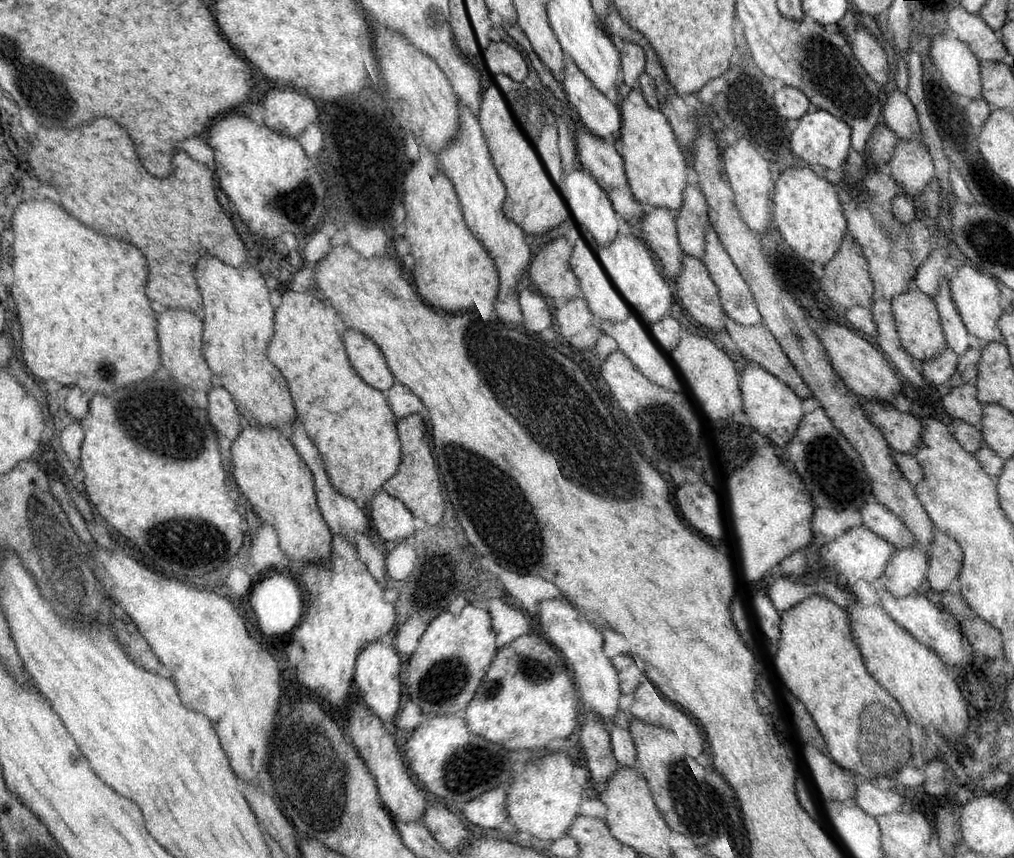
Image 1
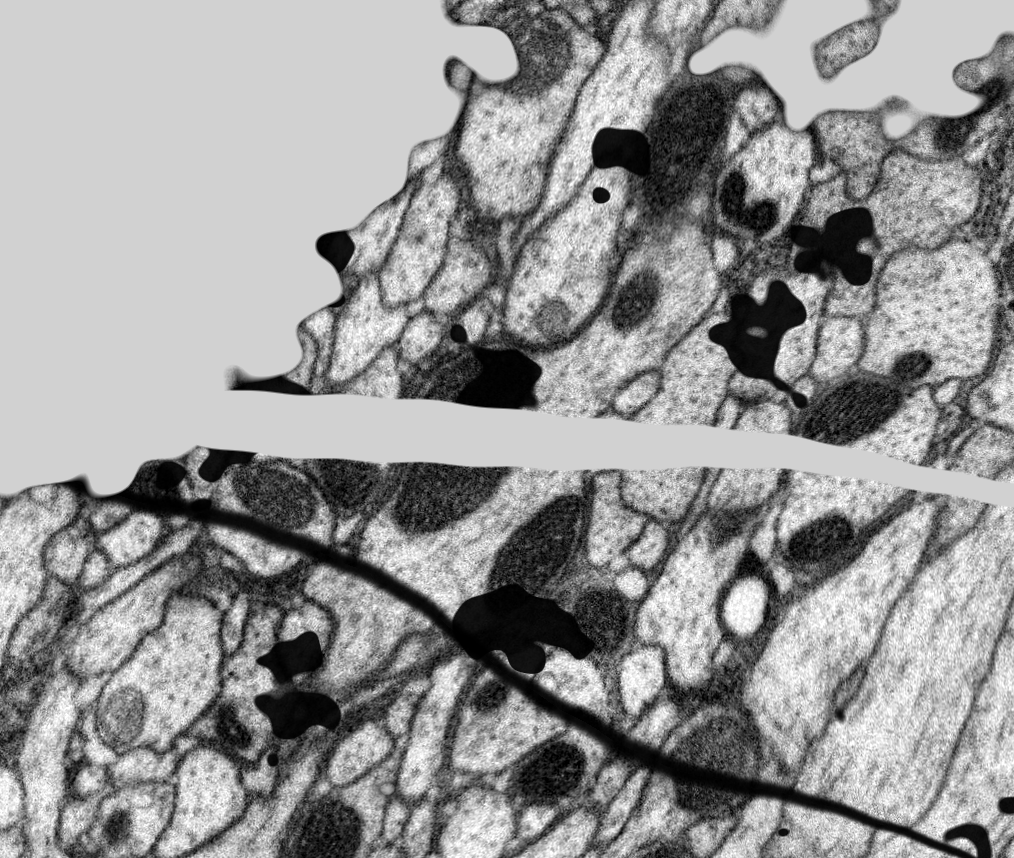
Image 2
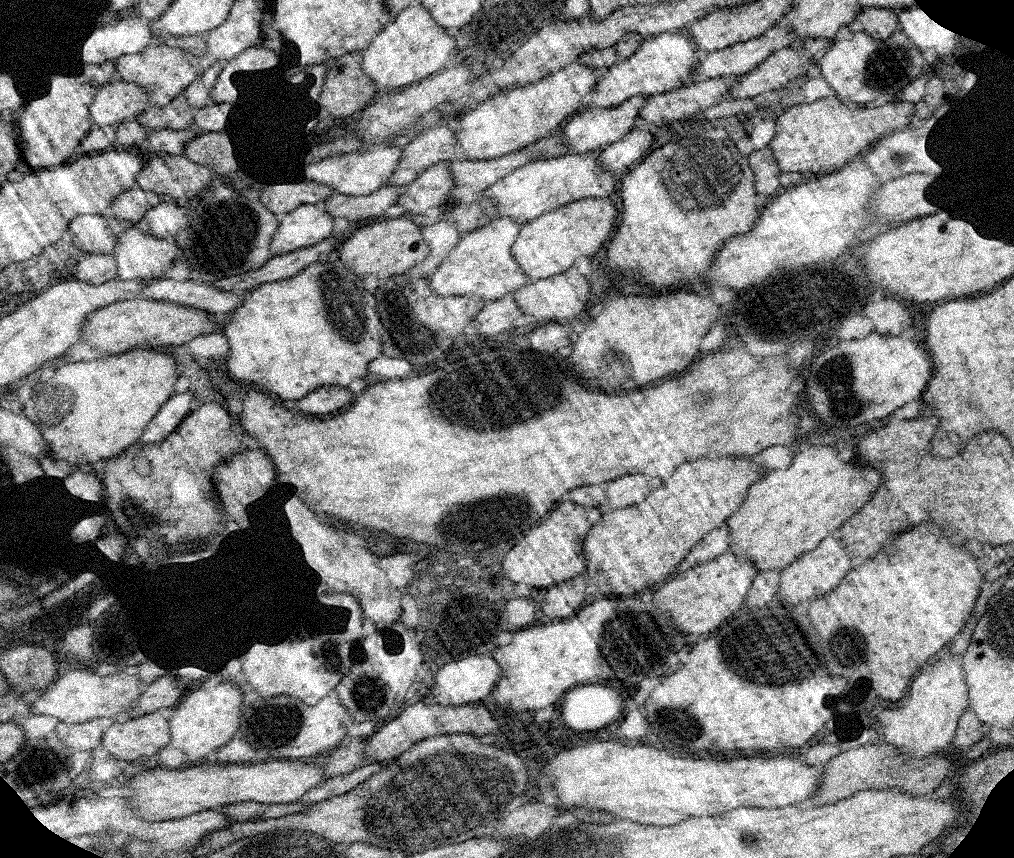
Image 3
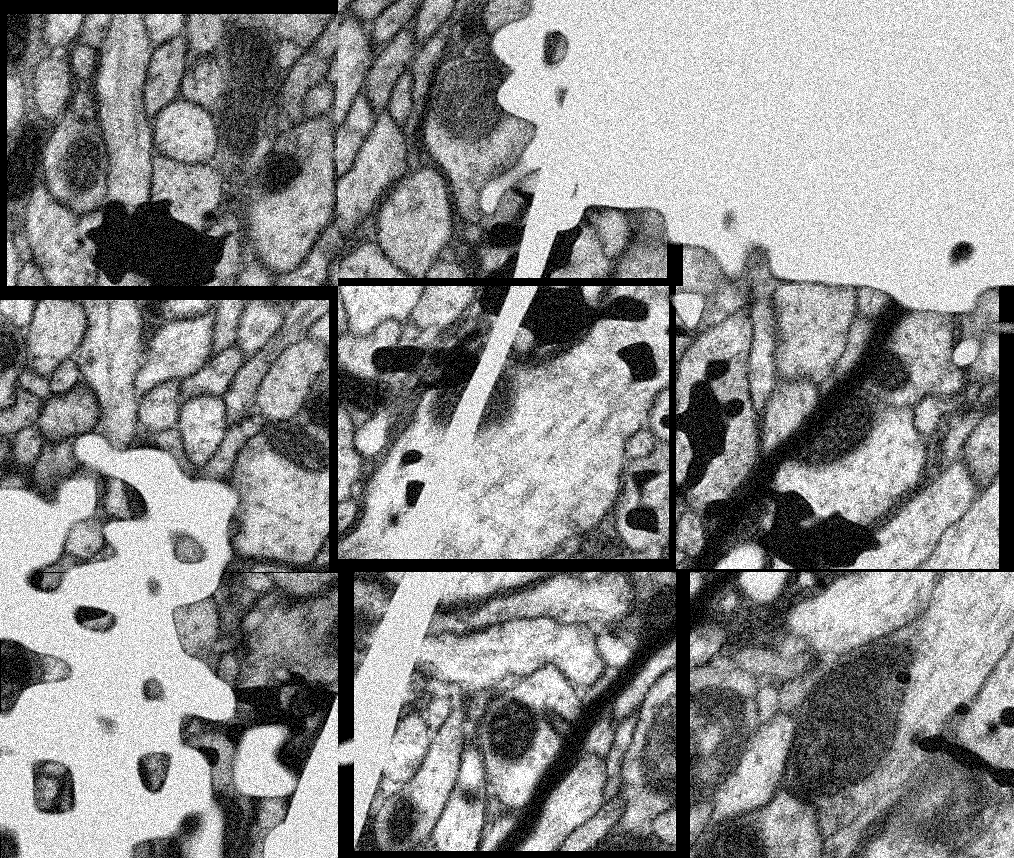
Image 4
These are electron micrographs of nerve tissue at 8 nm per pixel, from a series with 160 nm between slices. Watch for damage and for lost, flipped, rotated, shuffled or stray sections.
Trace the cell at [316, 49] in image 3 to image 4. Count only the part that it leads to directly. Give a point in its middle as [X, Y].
[65, 246]

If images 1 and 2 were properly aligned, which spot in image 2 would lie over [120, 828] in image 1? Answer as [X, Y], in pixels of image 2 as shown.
[898, 857]

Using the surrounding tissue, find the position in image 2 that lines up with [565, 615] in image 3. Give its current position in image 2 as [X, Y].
[668, 549]

